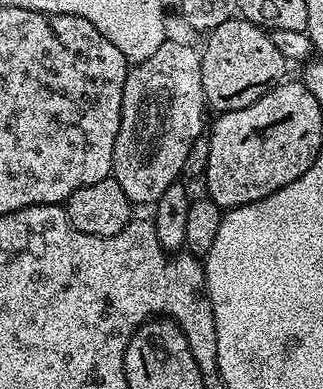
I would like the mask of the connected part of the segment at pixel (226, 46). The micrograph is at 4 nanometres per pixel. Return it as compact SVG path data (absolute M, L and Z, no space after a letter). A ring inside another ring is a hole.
M234 16L207 35L208 43L200 54L198 69L202 76L202 92L205 103L216 112L241 110L254 100L261 98L285 77L286 61L282 52L274 46L270 33L265 32L253 22Z

